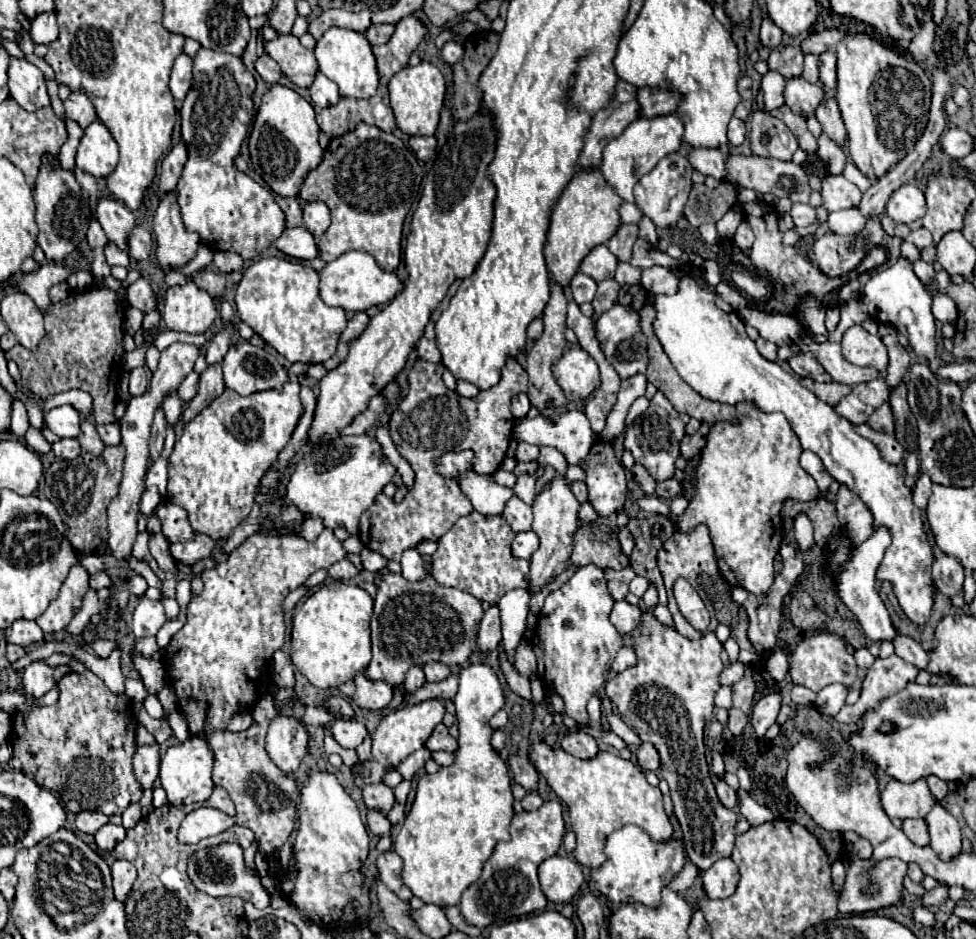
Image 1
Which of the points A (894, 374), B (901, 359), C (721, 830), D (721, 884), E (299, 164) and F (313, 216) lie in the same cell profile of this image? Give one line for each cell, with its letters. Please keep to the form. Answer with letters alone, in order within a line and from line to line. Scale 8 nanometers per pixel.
A B
C
D
E
F

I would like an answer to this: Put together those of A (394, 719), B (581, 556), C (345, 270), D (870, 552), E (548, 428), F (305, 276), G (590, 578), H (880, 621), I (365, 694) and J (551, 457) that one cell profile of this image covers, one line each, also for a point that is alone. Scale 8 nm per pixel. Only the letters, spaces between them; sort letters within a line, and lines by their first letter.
A
B
C
D H
E
F
G
I
J

